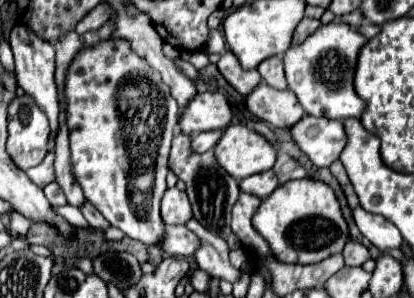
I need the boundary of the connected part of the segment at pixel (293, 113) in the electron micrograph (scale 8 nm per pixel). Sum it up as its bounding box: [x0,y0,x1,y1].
[246,84,304,128]

